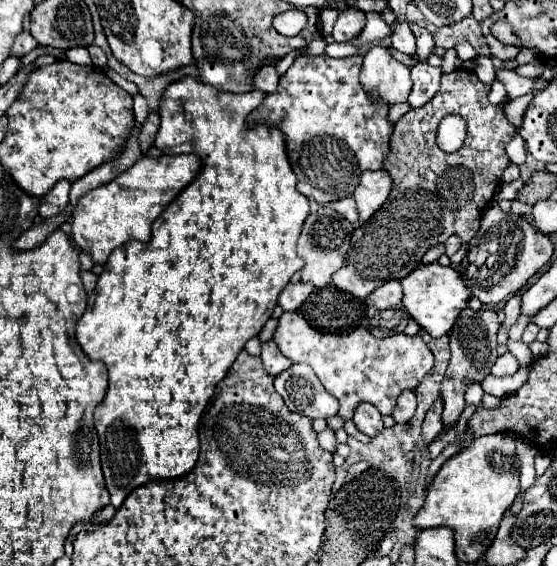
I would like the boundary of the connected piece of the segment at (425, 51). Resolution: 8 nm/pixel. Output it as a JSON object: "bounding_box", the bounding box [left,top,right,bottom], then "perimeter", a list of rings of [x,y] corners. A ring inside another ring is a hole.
{"bounding_box":[410,23,434,61],"perimeter":[[[410,23],[410,29],[414,31],[416,41],[418,41],[416,55],[420,57],[420,61],[428,61],[428,57],[432,55],[432,49],[434,49],[434,37],[424,27],[418,27],[416,23]]]}

